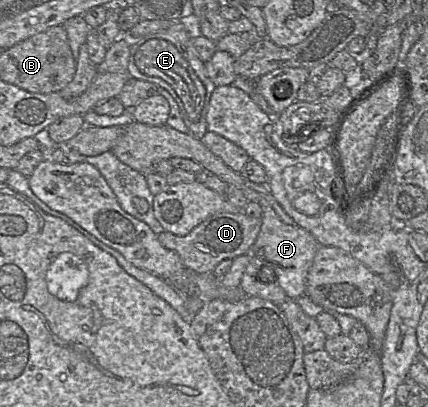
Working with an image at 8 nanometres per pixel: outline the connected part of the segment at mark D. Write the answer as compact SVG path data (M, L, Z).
M244 212L215 213L196 226L186 236L174 235L163 231L158 234L159 242L176 252L183 264L196 273L210 273L225 259L234 259L251 252L262 224L261 218L251 218Z

